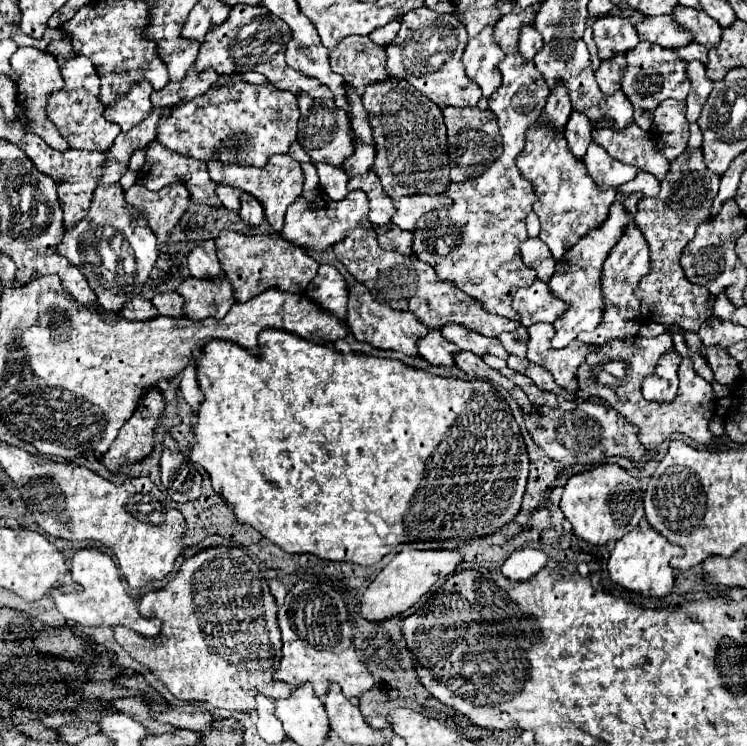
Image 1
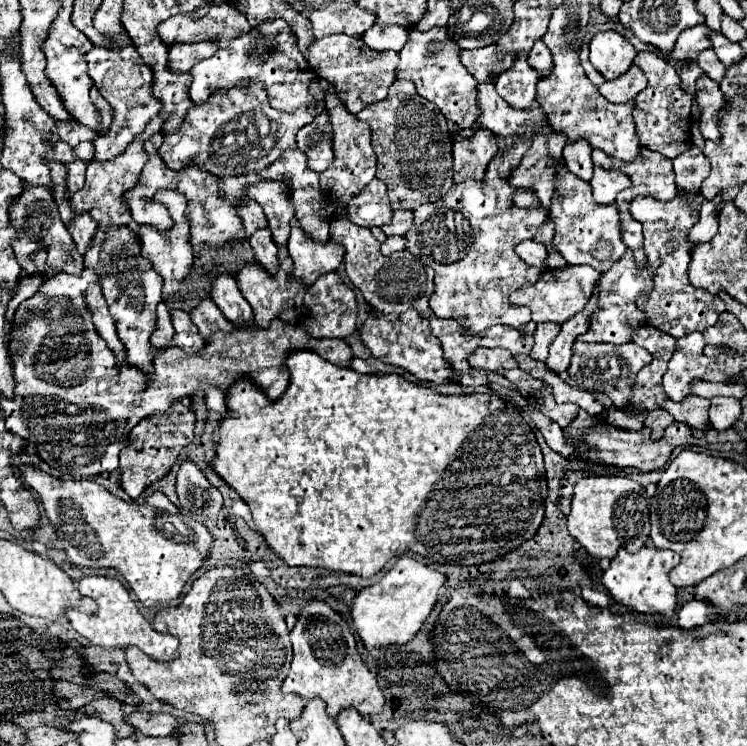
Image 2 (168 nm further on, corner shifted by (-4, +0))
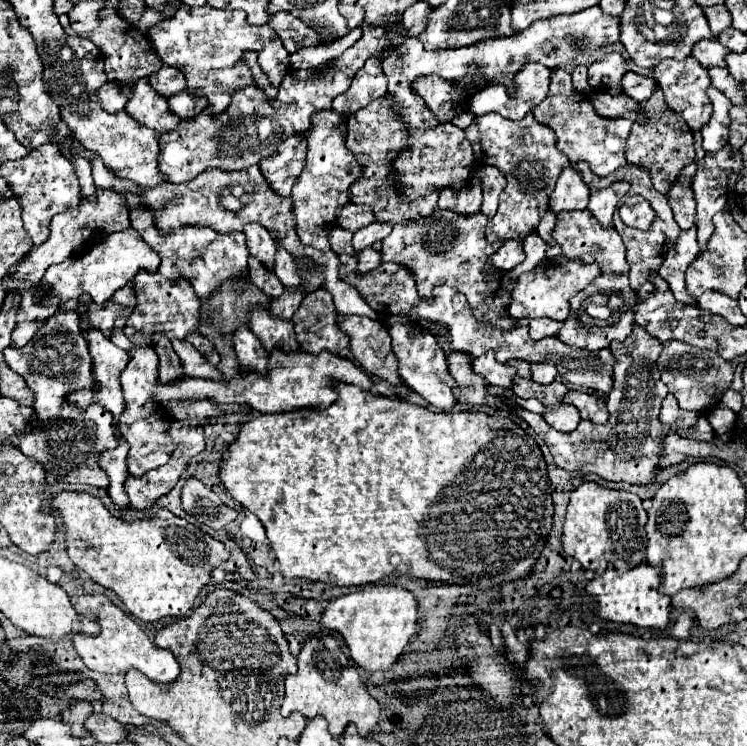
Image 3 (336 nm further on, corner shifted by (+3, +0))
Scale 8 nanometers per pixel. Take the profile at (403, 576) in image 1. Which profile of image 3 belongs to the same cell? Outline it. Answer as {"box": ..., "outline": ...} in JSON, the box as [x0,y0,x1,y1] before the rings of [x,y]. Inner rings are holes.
{"box":[321,583,417,671],"outline":[[[385,583],[333,599],[323,617],[321,629],[339,631],[349,647],[349,655],[367,671],[387,669],[401,655],[407,641],[417,633],[417,599],[401,585]]]}

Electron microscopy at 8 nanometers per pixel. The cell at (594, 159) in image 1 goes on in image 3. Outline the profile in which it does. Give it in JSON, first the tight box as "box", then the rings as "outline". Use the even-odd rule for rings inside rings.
{"box":[589,181,629,227],"outline":[[[615,181],[605,189],[591,189],[591,197],[589,197],[589,211],[597,217],[597,221],[605,227],[613,225],[611,217],[613,211],[619,203],[621,197],[625,197],[629,191],[629,183],[627,181]]]}

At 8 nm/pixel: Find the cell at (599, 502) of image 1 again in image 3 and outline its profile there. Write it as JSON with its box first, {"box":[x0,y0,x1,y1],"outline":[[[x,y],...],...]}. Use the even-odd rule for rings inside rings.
{"box":[563,481,647,573],"outline":[[[593,481],[581,483],[567,505],[563,523],[563,549],[577,559],[583,569],[603,573],[607,565],[615,565],[621,573],[645,561],[645,521],[647,513],[641,499],[625,489],[605,489]]]}

